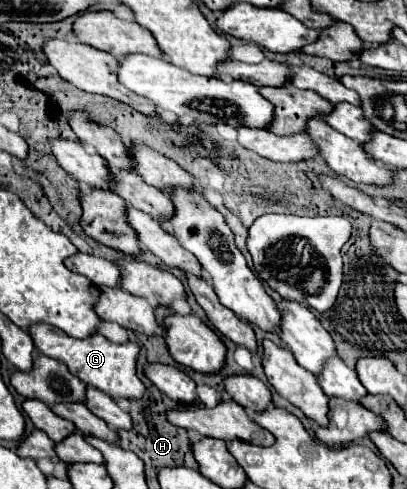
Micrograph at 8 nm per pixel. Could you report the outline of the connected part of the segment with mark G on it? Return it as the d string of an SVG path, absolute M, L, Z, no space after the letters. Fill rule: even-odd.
M34 323L30 327L30 337L34 341L34 347L62 363L66 363L68 371L76 375L80 381L84 381L90 387L96 387L112 397L142 397L144 385L136 375L136 359L138 359L138 345L132 341L126 343L112 343L100 333L90 335L88 339L72 339L70 335L64 335L64 331L56 331L56 327L48 327L48 323Z

